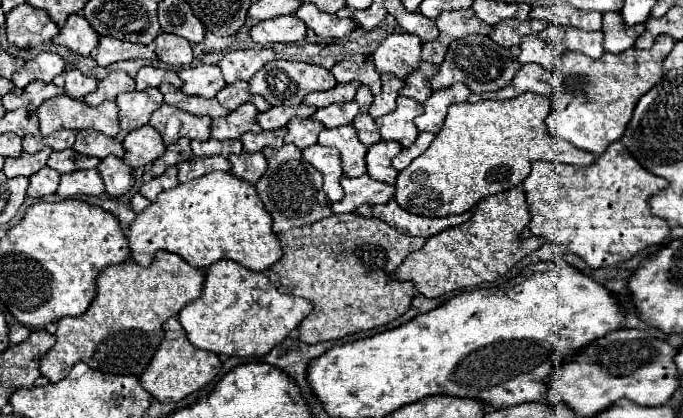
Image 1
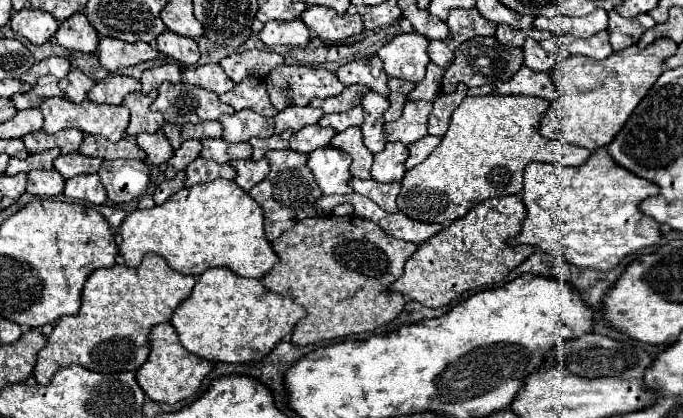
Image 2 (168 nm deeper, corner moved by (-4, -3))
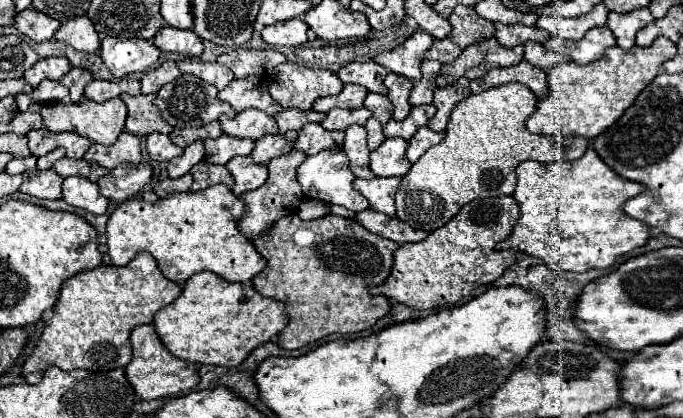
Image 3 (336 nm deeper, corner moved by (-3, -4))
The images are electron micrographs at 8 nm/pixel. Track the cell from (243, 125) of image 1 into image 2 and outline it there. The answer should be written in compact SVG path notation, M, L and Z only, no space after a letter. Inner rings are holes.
M249 109L237 111L233 115L221 115L219 121L223 123L223 139L227 143L241 143L249 141L251 137L271 137L273 131L273 119L261 117Z

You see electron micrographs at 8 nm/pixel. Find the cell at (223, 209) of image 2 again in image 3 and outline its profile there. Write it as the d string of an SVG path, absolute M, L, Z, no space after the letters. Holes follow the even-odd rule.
M214 184L210 188L204 188L200 192L178 192L170 194L168 198L156 200L154 204L142 200L142 198L132 198L122 202L108 218L106 224L106 254L110 256L110 262L114 266L124 266L128 264L138 252L146 250L154 256L158 268L168 280L174 282L184 282L192 274L210 270L218 274L220 278L226 278L228 282L250 282L256 274L260 274L266 268L266 260L256 252L252 242L244 236L240 236L238 230L238 220L244 214L244 202L234 196L224 184Z

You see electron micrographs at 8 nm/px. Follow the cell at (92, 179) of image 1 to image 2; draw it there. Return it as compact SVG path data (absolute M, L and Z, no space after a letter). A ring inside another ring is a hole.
M81 175L81 177L73 177L65 183L63 195L69 199L79 199L79 201L87 201L87 203L95 203L95 205L103 205L107 201L107 193L105 187L99 181L99 175Z

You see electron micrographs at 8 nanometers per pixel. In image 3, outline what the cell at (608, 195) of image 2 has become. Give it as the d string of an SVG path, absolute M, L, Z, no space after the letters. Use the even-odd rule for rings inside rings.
M588 148L586 154L574 162L520 162L516 174L518 184L512 198L520 208L520 216L514 224L512 234L504 242L497 244L498 250L518 250L528 256L540 258L554 272L586 272L590 268L610 268L612 262L616 262L616 258L646 244L648 226L622 212L622 202L640 194L644 186L612 174L610 166L606 166L592 148Z

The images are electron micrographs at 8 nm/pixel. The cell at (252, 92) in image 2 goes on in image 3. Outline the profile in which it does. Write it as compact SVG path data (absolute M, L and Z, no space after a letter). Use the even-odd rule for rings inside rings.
M260 76L232 80L224 90L220 90L218 98L226 100L236 112L256 108L256 110L262 110L262 112L274 116L282 110L282 106L270 96L266 80Z

